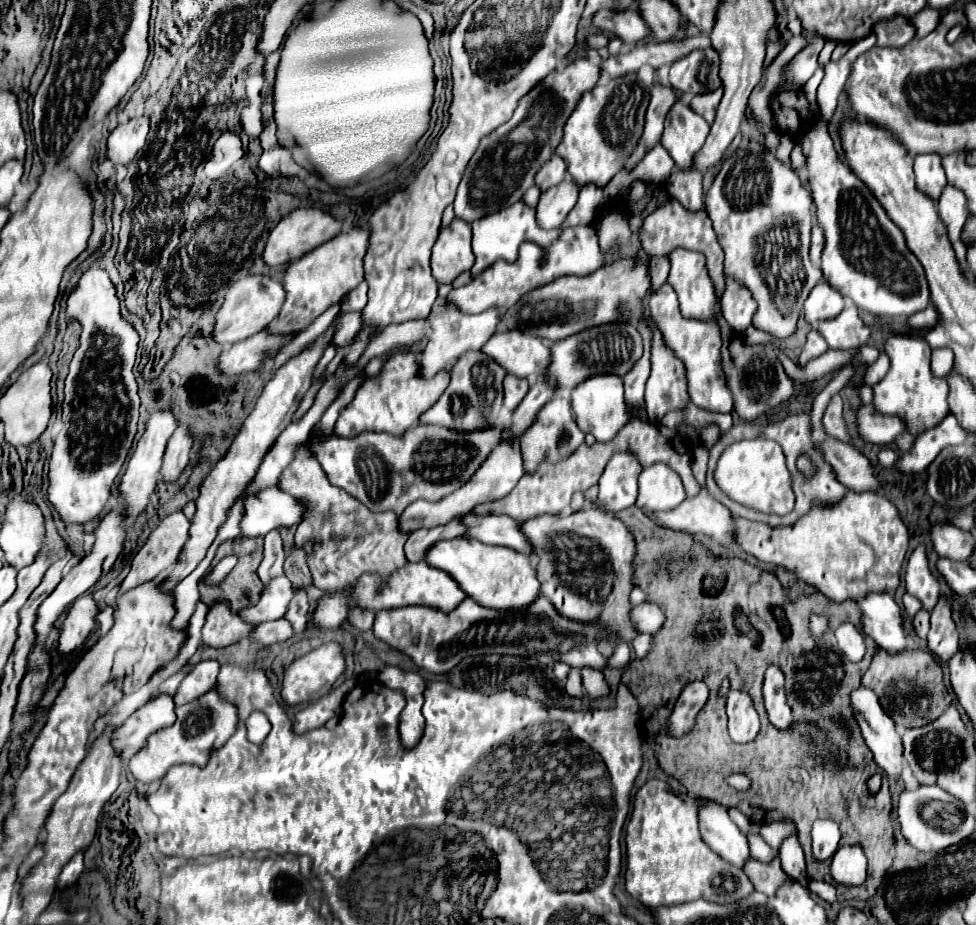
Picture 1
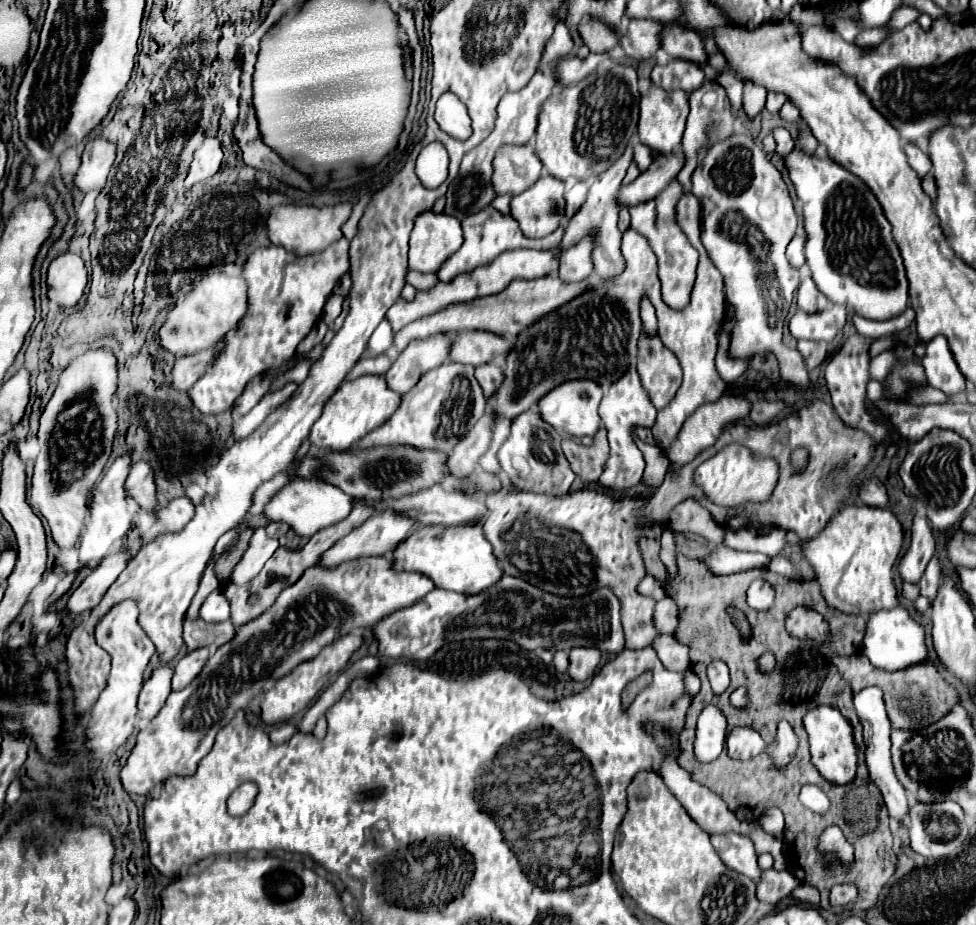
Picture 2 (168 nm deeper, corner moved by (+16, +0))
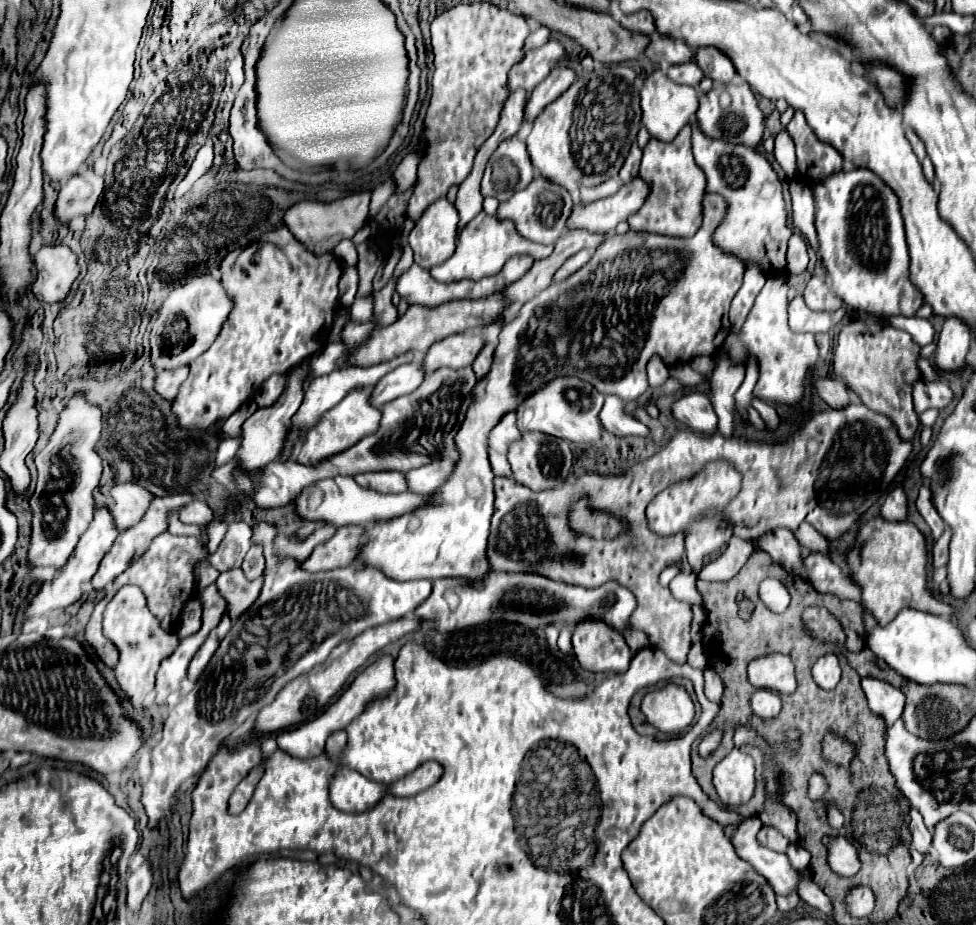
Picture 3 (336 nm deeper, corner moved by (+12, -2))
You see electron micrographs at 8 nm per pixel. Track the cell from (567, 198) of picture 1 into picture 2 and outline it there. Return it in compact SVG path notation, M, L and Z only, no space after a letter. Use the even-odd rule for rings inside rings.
M544 174L534 186L512 198L510 214L520 222L526 238L544 238L560 226L564 206L564 182Z

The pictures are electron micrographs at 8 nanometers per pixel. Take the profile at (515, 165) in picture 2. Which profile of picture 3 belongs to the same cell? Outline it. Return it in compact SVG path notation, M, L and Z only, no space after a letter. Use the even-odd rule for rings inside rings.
M512 136L492 154L482 178L482 194L504 202L520 188L526 188L532 182L532 176L534 168L526 142Z

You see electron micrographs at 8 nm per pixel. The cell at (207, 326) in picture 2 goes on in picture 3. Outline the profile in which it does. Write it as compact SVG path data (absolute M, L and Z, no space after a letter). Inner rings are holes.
M200 274L186 284L176 286L158 310L156 322L150 332L152 364L156 369L156 376L162 370L176 370L180 366L186 366L204 350L208 350L220 334L228 312L232 312L232 300L228 300L224 286L212 274Z

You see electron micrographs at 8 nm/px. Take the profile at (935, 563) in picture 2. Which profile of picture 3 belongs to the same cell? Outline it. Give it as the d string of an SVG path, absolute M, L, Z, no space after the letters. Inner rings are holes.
M946 528L942 538L932 548L932 566L934 568L942 568L946 564L946 560L948 560L948 542L950 542L950 530Z

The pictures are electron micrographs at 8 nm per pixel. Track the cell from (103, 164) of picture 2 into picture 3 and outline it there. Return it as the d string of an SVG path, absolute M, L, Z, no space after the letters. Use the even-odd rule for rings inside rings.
M80 172L72 176L60 190L56 200L56 218L68 224L78 214L90 214L104 192L104 176L96 172Z

